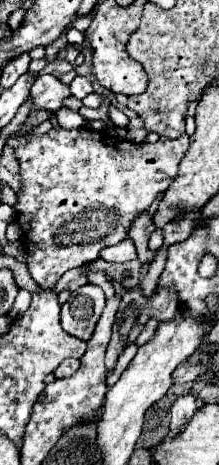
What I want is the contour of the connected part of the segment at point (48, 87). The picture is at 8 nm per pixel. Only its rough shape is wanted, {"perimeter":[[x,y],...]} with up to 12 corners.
{"perimeter":[[38,76],[30,92],[36,108],[56,112],[70,86],[56,76]]}

